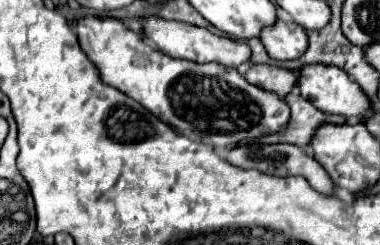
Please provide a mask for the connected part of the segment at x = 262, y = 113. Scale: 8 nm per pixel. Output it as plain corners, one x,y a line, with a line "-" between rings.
81,16
77,20
77,38
81,50
101,70
105,84
119,88
173,130
195,140
213,146
237,146
263,134
277,134
289,124
291,112
287,102
273,92
249,84
235,68
175,60
155,50
115,18

